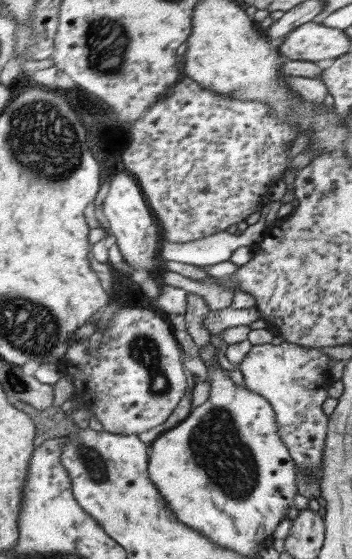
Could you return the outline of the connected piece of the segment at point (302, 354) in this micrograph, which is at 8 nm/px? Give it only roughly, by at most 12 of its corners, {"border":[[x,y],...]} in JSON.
{"border":[[252,345],[245,388],[271,404],[277,436],[319,484],[333,384],[321,350]]}

